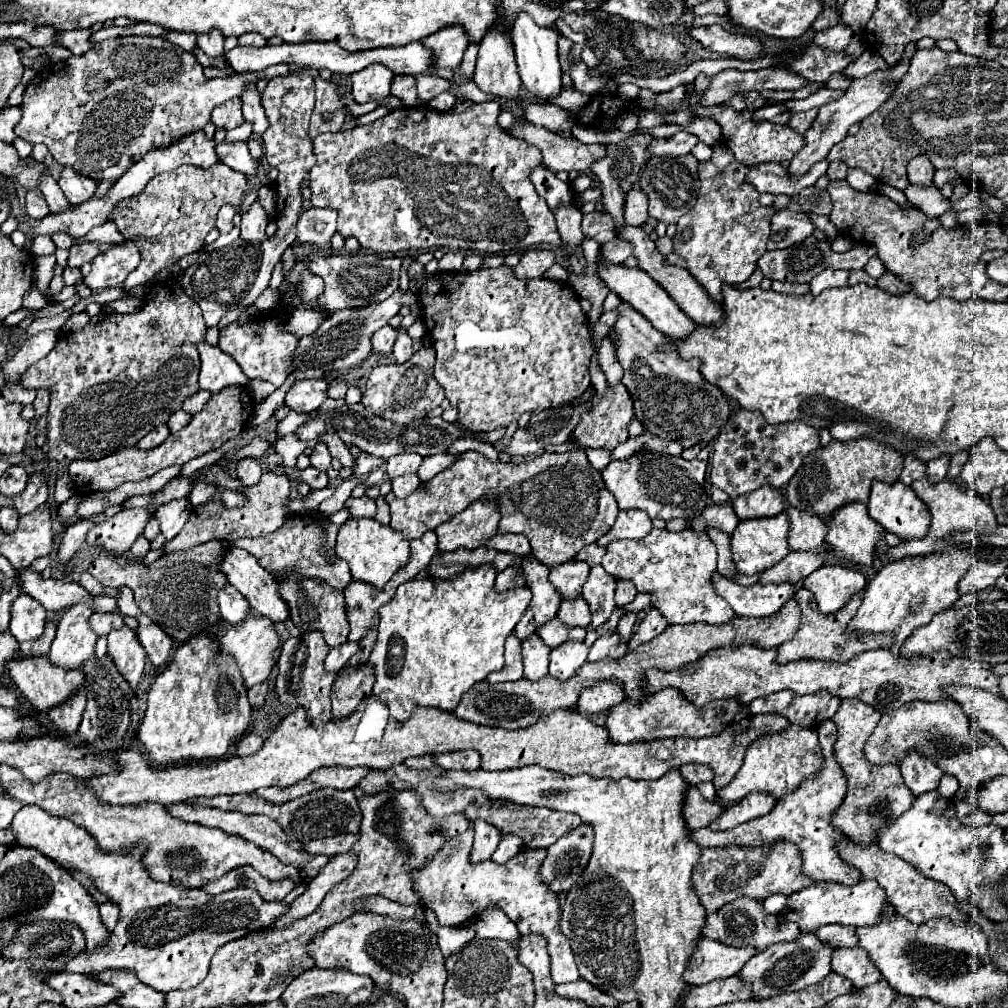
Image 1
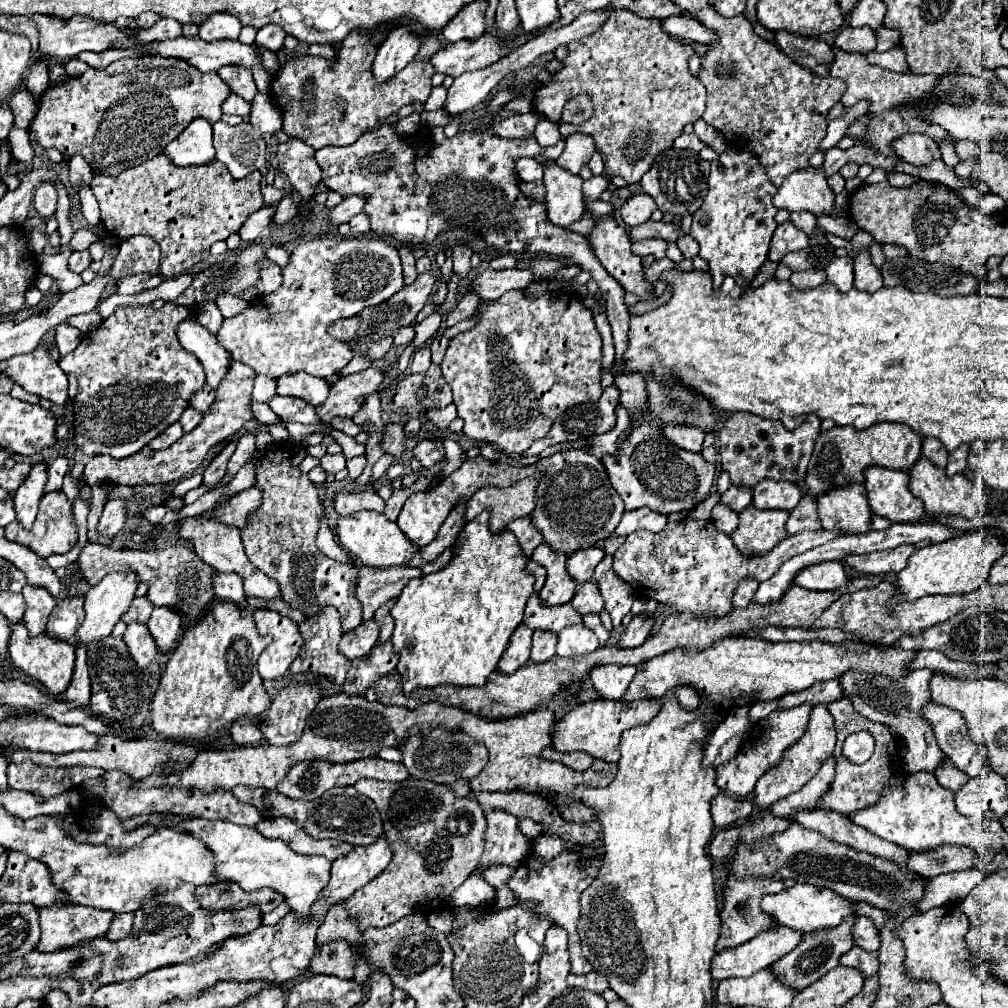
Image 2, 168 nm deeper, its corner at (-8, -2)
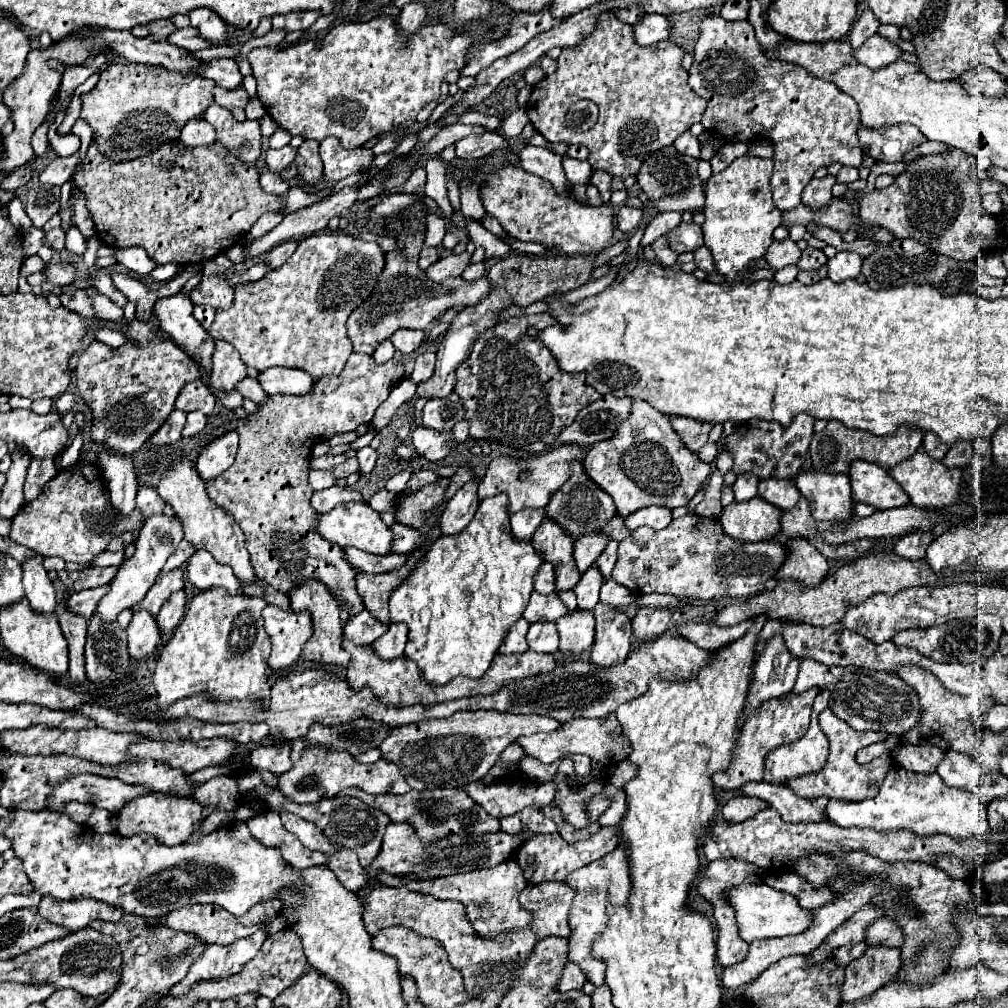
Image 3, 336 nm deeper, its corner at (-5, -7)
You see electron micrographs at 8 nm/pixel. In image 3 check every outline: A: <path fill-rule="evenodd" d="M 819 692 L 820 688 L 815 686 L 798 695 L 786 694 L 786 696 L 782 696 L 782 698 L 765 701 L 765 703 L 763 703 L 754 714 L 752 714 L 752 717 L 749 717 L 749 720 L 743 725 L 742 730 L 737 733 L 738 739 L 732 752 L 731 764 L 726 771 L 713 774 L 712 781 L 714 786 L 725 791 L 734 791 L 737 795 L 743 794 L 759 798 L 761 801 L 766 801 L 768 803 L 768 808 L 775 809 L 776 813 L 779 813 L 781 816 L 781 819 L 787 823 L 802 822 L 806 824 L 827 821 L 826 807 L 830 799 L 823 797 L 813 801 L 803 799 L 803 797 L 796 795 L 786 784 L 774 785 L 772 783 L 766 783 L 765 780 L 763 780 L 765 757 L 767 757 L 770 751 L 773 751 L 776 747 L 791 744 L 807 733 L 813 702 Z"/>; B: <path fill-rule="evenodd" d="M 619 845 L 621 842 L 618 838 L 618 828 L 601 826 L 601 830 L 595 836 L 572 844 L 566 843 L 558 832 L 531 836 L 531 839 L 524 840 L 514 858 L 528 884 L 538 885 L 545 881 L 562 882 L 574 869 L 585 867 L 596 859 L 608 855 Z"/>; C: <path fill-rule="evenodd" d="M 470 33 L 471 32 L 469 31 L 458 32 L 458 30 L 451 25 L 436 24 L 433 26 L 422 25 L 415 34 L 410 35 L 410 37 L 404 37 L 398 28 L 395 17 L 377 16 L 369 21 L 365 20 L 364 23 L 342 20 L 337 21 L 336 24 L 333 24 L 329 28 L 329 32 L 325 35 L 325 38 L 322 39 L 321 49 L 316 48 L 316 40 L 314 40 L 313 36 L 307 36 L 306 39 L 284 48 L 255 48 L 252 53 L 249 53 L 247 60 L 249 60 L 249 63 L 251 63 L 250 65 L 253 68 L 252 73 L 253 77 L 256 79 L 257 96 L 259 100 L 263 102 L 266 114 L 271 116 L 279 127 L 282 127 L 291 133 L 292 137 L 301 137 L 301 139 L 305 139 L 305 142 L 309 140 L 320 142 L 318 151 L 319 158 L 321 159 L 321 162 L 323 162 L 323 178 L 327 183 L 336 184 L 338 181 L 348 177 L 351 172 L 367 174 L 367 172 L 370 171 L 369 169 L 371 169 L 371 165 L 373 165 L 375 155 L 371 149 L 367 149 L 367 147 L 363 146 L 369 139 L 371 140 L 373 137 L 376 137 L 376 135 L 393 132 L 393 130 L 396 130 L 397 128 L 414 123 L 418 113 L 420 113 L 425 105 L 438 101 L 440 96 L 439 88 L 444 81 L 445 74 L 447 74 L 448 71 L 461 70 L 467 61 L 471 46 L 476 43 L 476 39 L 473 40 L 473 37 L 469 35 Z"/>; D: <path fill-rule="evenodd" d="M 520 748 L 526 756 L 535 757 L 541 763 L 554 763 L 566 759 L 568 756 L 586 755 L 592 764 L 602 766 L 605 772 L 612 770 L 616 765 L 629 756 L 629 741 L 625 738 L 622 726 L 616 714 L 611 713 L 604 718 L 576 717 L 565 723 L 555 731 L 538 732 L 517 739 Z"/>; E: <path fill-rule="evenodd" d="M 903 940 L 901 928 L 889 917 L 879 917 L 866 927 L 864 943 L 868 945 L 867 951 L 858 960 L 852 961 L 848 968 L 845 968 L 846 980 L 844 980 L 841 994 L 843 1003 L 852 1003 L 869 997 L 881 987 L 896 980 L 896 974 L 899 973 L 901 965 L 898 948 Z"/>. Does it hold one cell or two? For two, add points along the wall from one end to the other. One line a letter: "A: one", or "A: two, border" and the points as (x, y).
A: two, border (763, 780), (746, 783), (741, 788), (740, 793)
B: one
C: two, border (320, 142), (326, 136), (333, 136), (344, 148), (350, 149), (362, 146)
D: one
E: two, border (868, 946), (883, 946), (897, 948)

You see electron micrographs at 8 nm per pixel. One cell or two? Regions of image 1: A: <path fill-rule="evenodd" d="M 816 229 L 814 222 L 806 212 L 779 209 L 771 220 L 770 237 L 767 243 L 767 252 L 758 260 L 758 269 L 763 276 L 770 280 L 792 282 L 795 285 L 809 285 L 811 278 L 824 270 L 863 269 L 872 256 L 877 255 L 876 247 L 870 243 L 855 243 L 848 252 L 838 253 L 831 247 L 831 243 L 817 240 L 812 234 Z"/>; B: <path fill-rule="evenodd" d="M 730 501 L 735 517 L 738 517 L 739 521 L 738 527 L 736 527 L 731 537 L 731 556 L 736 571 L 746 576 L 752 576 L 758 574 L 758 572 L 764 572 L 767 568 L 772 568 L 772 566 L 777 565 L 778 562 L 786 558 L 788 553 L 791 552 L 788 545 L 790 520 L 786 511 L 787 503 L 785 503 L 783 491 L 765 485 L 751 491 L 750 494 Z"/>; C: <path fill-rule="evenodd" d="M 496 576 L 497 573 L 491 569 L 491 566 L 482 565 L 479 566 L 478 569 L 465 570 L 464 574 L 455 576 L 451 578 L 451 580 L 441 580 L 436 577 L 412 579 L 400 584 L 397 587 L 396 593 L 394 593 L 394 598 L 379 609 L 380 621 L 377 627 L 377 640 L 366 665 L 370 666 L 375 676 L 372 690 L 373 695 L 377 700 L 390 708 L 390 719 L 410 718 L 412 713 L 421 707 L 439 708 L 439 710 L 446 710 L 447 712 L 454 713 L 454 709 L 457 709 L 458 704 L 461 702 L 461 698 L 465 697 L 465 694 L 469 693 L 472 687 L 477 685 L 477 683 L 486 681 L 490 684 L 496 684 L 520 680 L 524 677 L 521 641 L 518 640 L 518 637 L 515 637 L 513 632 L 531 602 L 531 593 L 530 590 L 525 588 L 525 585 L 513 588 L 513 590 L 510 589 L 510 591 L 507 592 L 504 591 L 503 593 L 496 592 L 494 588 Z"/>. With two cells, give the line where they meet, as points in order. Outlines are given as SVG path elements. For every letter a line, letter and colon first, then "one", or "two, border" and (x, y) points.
A: two, border (812, 236), (805, 237), (801, 241), (797, 241), (787, 247), (767, 251)
B: two, border (785, 510), (771, 517), (739, 521)
C: two, border (512, 632), (504, 643), (503, 665), (497, 671), (492, 671), (485, 678), (486, 680)

